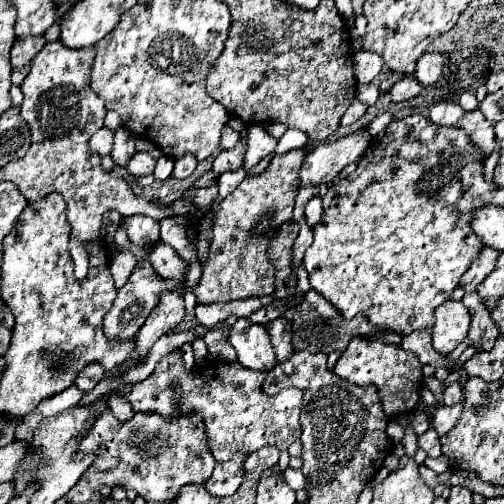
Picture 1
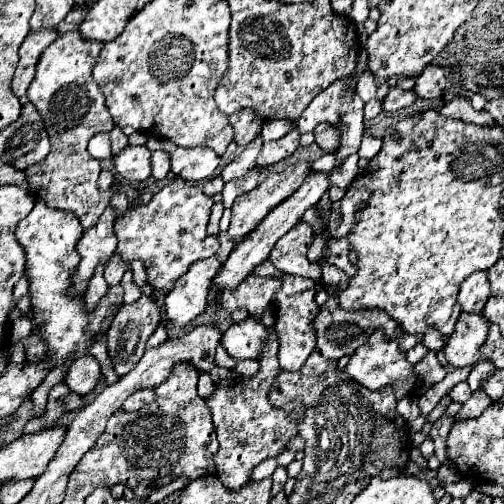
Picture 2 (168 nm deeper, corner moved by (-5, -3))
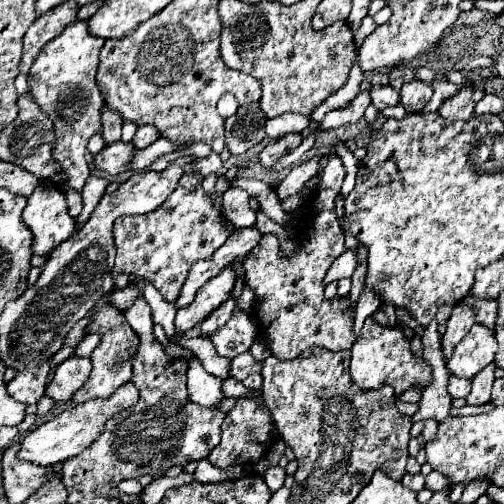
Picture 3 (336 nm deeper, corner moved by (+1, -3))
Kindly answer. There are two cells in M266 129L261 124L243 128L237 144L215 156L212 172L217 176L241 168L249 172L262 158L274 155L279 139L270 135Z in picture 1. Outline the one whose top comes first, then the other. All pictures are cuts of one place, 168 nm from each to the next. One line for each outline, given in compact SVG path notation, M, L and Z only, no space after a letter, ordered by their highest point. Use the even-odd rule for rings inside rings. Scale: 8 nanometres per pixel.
M261 124L247 127L247 149L243 159L245 171L251 171L262 158L275 154L279 139L270 135L266 129Z
M247 127L243 128L240 133L240 138L234 147L230 150L224 150L215 156L211 167L214 174L220 175L230 170L240 170L243 168L243 159L247 149Z

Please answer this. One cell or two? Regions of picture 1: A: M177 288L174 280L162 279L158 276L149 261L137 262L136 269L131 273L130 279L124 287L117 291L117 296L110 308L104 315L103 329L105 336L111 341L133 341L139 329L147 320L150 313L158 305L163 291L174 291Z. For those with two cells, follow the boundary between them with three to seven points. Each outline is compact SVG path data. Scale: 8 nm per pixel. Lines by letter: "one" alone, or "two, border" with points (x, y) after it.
A: one

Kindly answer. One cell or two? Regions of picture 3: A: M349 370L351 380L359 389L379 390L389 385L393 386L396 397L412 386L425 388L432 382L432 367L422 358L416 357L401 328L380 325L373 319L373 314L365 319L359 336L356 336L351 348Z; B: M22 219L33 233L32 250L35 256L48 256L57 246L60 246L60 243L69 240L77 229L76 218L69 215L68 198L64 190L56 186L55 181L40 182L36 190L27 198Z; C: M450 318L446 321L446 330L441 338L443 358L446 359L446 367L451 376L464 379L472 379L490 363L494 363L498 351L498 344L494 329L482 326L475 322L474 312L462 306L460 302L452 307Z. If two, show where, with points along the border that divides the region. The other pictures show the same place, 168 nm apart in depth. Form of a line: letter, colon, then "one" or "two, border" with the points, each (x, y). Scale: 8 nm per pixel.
A: one
B: one
C: two, border (476, 322), (470, 327), (446, 360)

